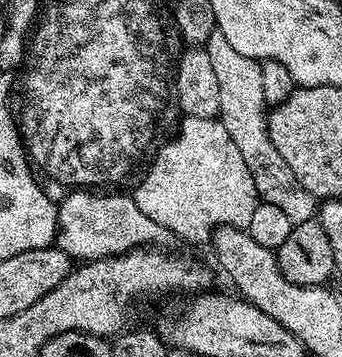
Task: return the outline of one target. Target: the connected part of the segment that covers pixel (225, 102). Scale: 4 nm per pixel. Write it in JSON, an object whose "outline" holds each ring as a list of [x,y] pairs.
{"outline":[[[218,31],[212,33],[206,47],[218,78],[218,95],[222,97],[218,119],[226,126],[226,134],[230,134],[234,146],[242,150],[250,178],[254,178],[257,197],[265,204],[282,209],[292,225],[313,219],[318,212],[317,197],[309,194],[298,178],[294,178],[290,166],[286,166],[282,154],[274,150],[274,142],[270,142],[269,109],[262,98],[261,61],[246,58],[246,54],[238,54],[238,50],[234,50],[234,46],[230,46],[230,42],[226,42],[226,38]]]}

